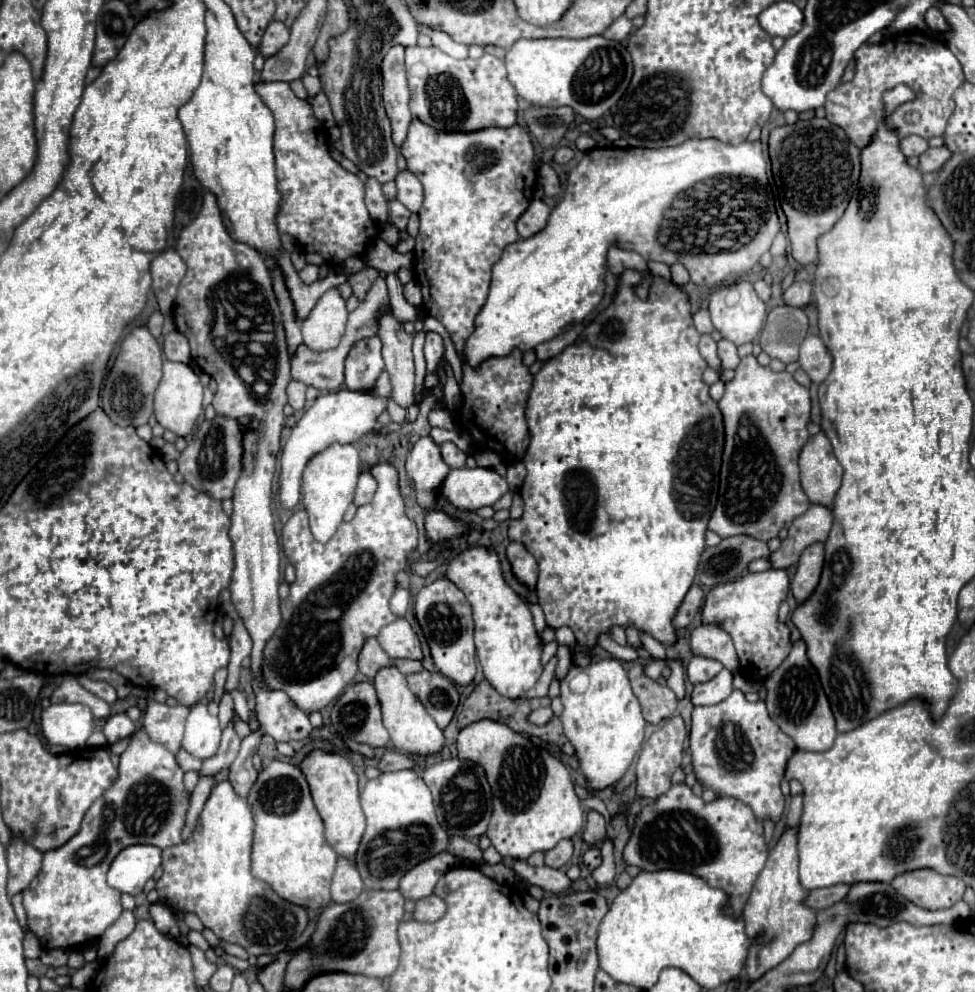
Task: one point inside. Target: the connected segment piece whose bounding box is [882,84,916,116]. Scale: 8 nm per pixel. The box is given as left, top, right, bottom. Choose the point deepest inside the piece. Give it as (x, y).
(900, 94)

